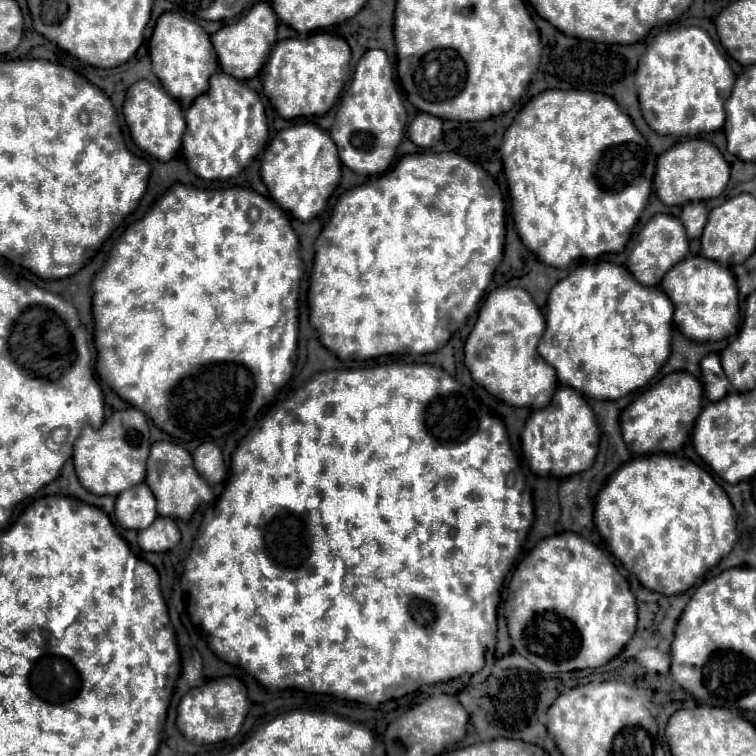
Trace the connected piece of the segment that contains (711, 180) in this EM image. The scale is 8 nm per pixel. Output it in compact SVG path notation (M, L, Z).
M693 138L671 146L657 160L657 172L653 178L657 196L663 204L681 206L691 200L711 200L721 196L729 182L729 164L719 148L703 138Z

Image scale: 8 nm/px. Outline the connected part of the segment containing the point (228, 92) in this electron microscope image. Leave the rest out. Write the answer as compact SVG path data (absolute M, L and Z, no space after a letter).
M217 72L209 78L209 90L191 104L191 108L185 112L185 120L187 120L187 130L183 134L183 154L189 168L199 178L205 180L227 180L239 176L241 170L249 166L249 162L259 154L259 150L263 150L269 138L265 110L259 100L259 94L249 86L245 86L241 80L231 78L229 74L223 72Z

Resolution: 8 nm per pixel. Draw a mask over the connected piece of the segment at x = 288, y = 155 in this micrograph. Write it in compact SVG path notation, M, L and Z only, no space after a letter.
M313 122L289 126L289 128L277 132L277 136L267 146L263 160L261 160L261 178L263 178L265 186L269 188L271 200L279 208L289 212L297 220L313 220L325 208L329 196L333 194L333 190L337 188L337 184L341 180L341 162L337 156L337 146L335 146L335 142L331 142L331 136Z

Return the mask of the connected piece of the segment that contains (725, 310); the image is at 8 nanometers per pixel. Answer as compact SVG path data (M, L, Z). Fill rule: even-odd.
M687 256L675 264L661 280L661 290L671 298L675 306L675 324L689 338L697 342L723 340L737 330L739 324L739 300L735 276L719 262L711 262L703 256Z

